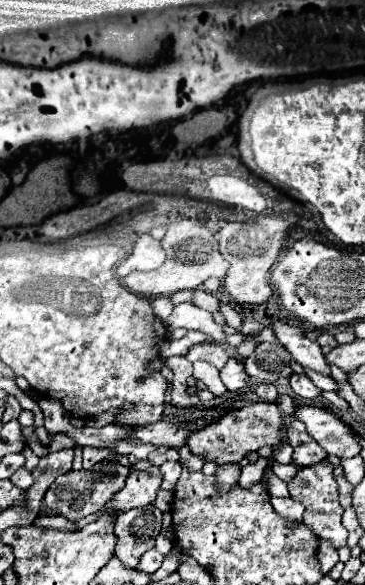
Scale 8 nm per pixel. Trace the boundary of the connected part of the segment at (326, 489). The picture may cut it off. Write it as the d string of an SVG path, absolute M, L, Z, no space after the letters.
M325 459L319 465L311 465L311 467L303 467L299 469L299 473L287 483L289 493L293 499L301 501L305 505L305 515L303 521L307 523L307 527L311 527L315 531L317 537L321 539L329 539L337 549L343 547L347 543L347 529L341 523L341 515L343 515L343 507L339 505L337 499L337 481L333 475L333 465Z

